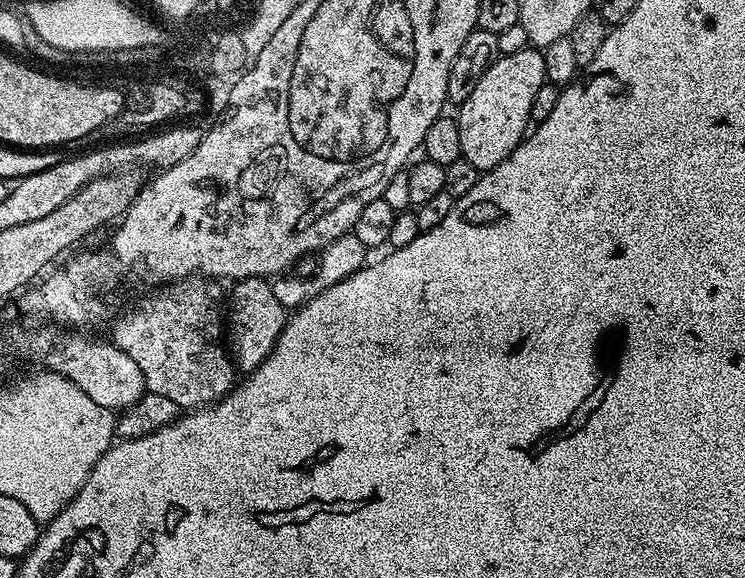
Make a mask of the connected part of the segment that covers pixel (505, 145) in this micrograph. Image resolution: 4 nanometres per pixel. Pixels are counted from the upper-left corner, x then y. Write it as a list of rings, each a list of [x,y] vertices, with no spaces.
[[[529,46],[518,54],[499,55],[486,74],[474,86],[466,102],[458,105],[460,116],[455,117],[458,139],[462,142],[461,157],[477,168],[480,174],[489,172],[498,162],[510,158],[530,128],[530,106],[538,89],[545,84],[546,62],[538,47]]]

